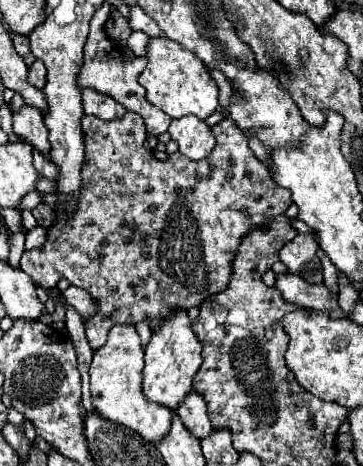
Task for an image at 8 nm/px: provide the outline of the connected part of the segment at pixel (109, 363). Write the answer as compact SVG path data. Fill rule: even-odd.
M114 325L108 333L108 341L102 349L94 351L94 359L90 363L90 395L94 411L106 421L124 425L136 431L146 441L162 441L170 433L172 425L172 409L162 409L162 405L154 405L146 401L142 393L142 367L144 367L144 351L140 347L140 337L130 325Z

